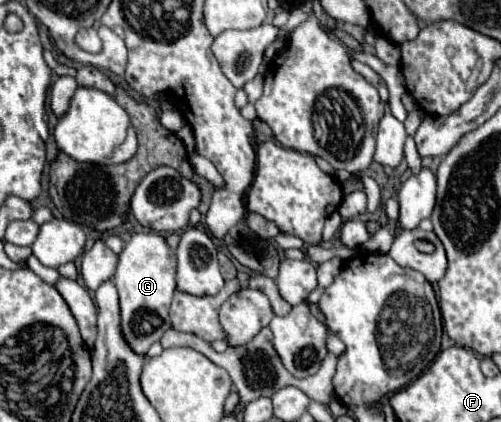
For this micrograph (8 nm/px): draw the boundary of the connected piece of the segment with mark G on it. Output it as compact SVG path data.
M139 232L123 246L113 274L121 302L121 332L129 348L145 356L149 346L171 328L169 306L175 292L175 254L157 232Z

